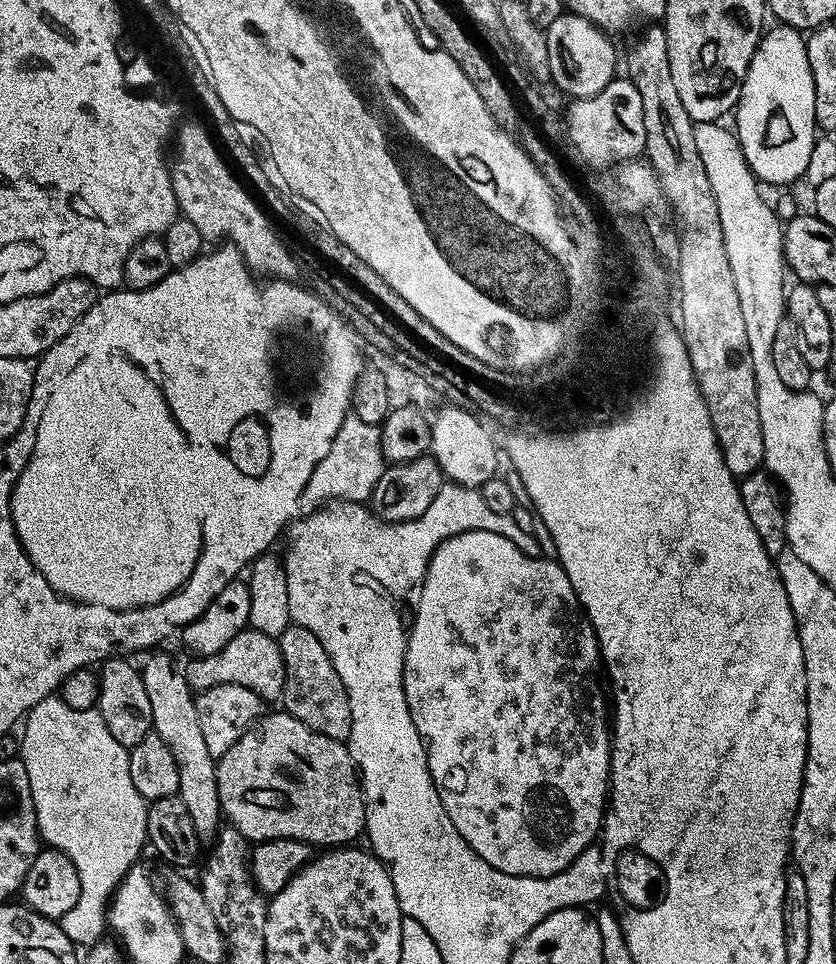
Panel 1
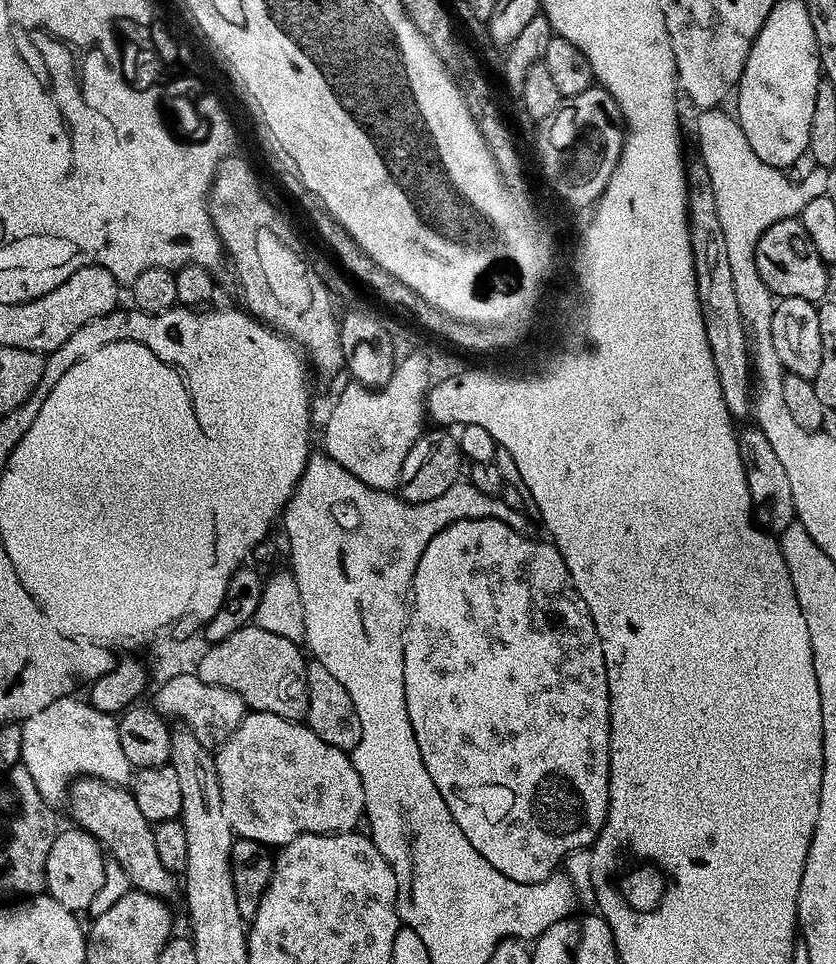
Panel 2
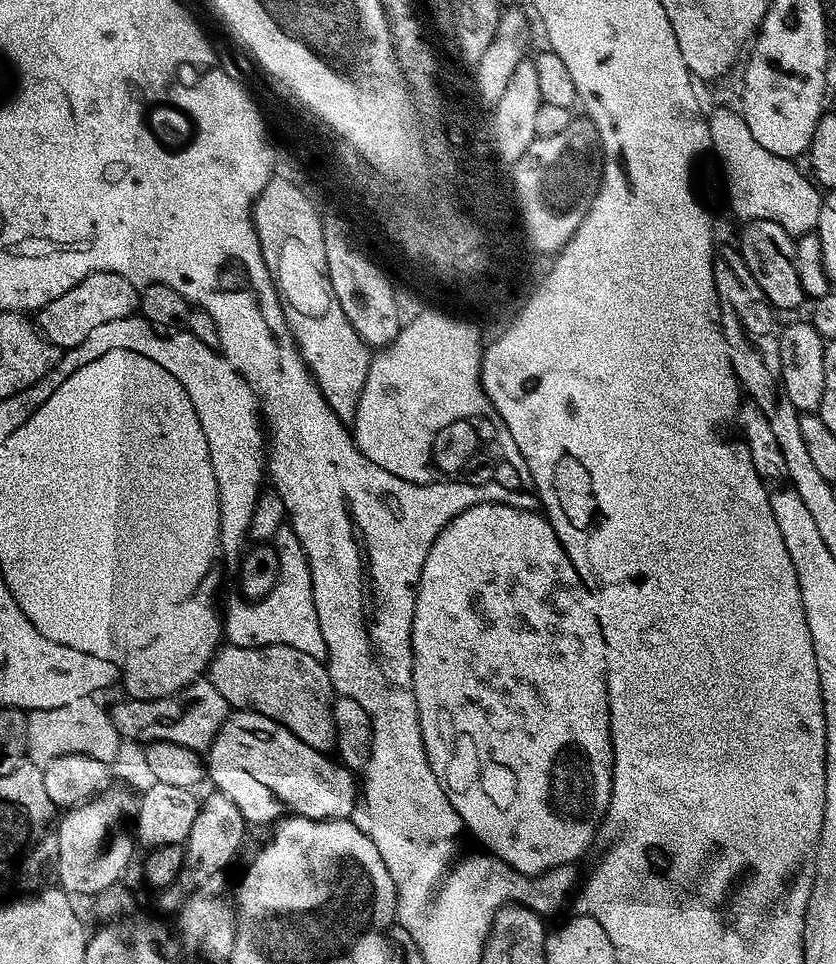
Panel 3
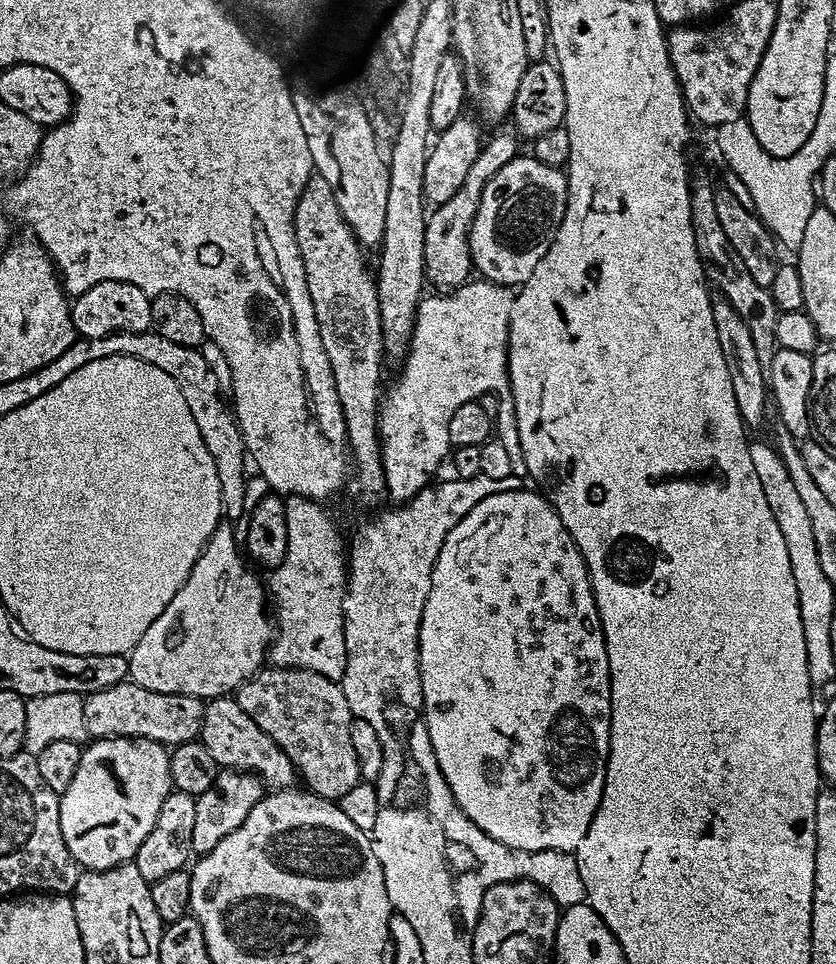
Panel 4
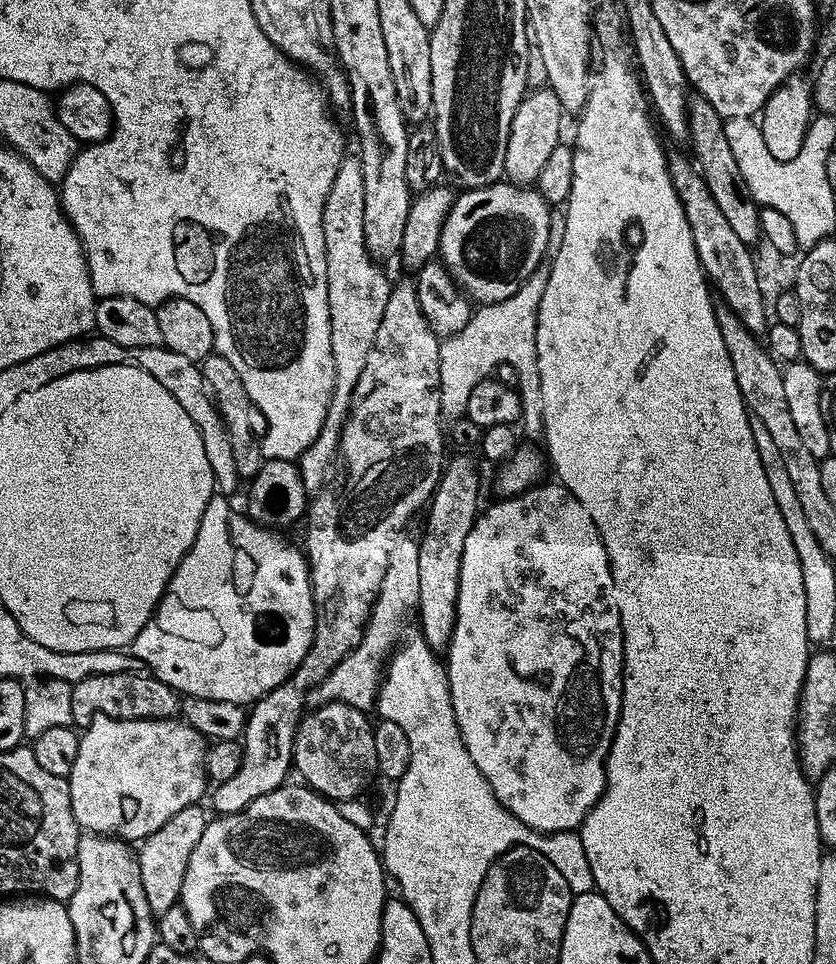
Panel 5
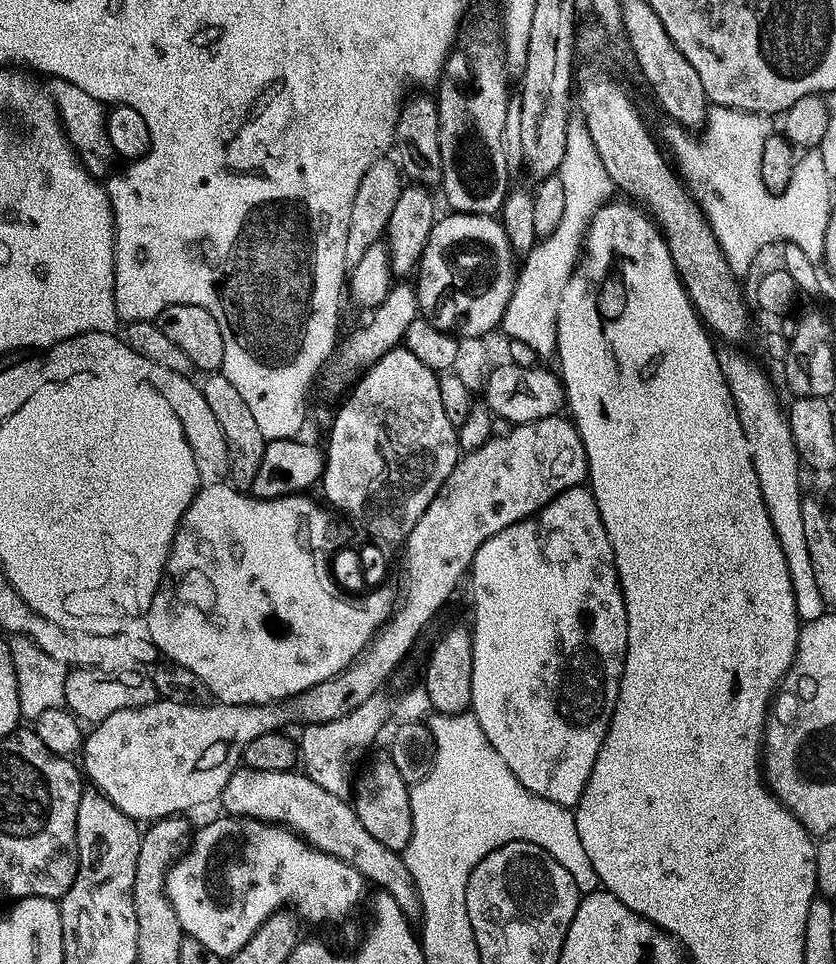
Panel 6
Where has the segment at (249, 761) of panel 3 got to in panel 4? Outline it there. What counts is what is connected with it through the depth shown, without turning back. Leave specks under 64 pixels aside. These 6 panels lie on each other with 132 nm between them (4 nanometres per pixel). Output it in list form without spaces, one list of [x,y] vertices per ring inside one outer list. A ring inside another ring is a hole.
[[[212,698],[207,701],[204,709],[204,725],[200,728],[199,739],[202,741],[204,749],[206,749],[217,765],[220,764],[224,770],[235,770],[240,774],[253,774],[264,776],[263,783],[271,786],[276,790],[288,790],[293,787],[292,783],[297,783],[298,773],[295,766],[290,762],[288,755],[283,752],[280,747],[268,737],[264,731],[254,722],[254,718],[250,718],[250,714],[246,714],[246,710],[242,710],[242,706],[238,706],[238,702],[234,698]]]

